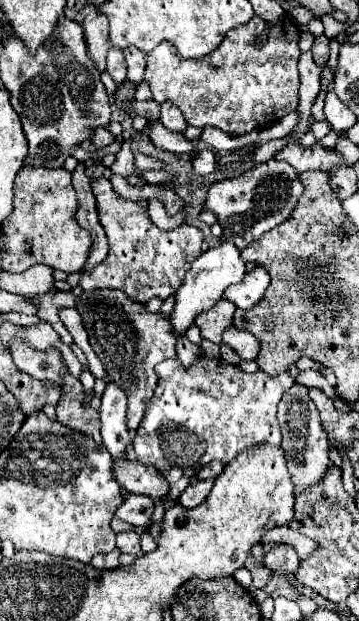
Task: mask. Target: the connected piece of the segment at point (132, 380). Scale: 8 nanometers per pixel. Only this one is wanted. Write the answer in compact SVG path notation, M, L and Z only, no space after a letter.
M119 290L81 292L81 296L77 296L75 308L83 316L89 342L97 352L99 360L103 362L109 378L127 388L127 396L129 396L127 426L129 430L137 430L143 418L145 406L149 404L149 398L153 396L153 390L157 386L155 366L165 358L177 356L175 340L179 336L171 332L169 316L147 312L143 304L131 302Z

